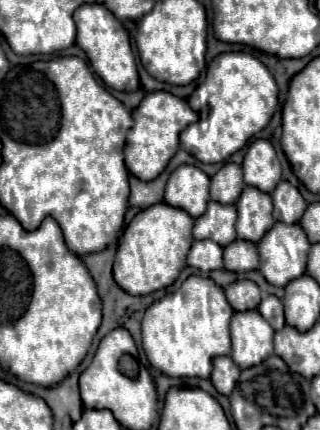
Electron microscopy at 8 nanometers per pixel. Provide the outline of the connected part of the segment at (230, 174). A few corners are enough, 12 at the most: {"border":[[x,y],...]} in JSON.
{"border":[[225,163],[211,177],[211,199],[235,203],[245,187],[241,167]]}

